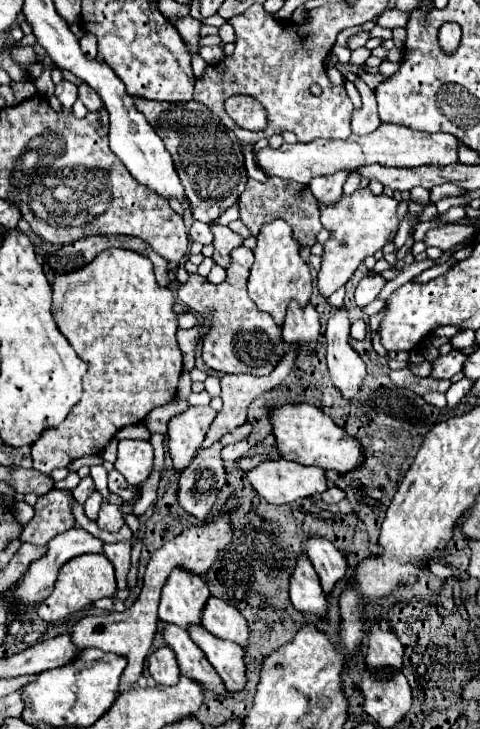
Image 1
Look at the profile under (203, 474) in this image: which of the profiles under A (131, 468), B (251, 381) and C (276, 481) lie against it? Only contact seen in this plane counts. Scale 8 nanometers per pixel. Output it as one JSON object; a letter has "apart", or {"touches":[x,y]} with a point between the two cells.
{"A":"apart","B":{"touches":[210,445]},"C":"apart"}

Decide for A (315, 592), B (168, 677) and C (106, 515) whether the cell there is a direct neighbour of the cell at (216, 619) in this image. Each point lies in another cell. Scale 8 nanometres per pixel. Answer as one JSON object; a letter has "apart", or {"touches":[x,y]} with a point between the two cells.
{"A":"apart","B":"apart","C":"apart"}

